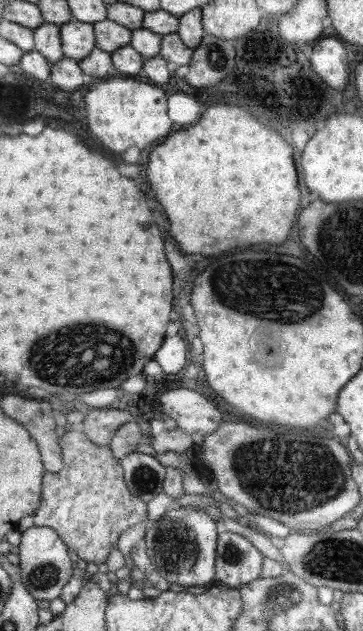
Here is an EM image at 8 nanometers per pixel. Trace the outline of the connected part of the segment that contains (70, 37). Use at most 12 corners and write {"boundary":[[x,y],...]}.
{"boundary":[[93,24],[61,25],[65,57],[76,61],[96,47]]}

